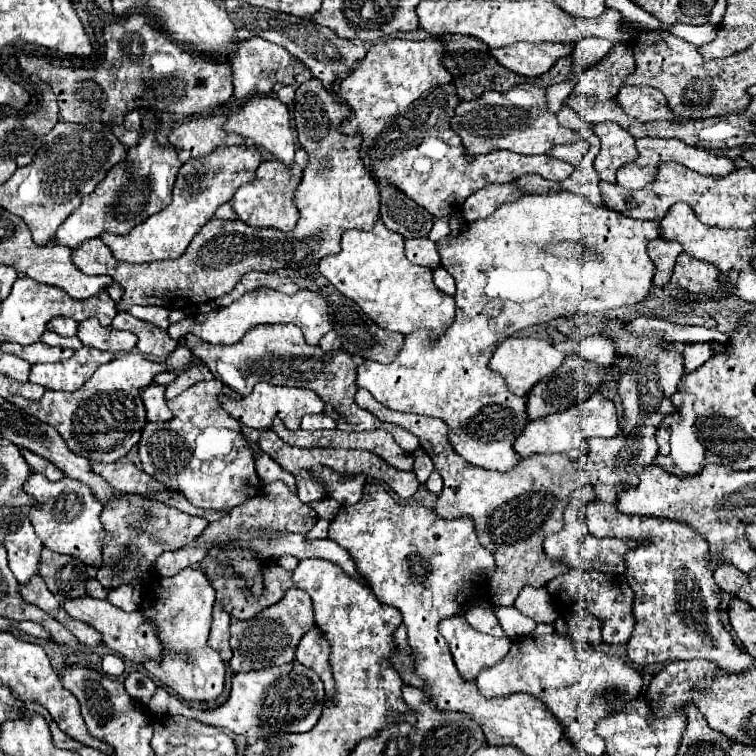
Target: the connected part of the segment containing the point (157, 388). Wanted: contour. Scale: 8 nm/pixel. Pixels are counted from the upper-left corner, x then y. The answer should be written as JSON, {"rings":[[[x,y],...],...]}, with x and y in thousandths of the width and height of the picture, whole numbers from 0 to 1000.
{"rings":[[[201,508],[196,513],[190,513],[188,519],[188,529],[193,534],[193,548],[196,548],[196,558],[225,558],[230,553],[230,548],[225,545],[225,540],[220,537],[220,524],[217,524],[217,511],[212,508]]]}

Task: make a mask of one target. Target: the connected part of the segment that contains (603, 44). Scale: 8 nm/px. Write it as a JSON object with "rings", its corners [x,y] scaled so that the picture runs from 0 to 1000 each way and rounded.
{"rings":[[[772,50],[767,58],[762,58],[759,74],[762,74],[762,95],[770,95],[775,87],[786,85],[788,79],[796,79],[810,63],[820,57],[799,50]]]}

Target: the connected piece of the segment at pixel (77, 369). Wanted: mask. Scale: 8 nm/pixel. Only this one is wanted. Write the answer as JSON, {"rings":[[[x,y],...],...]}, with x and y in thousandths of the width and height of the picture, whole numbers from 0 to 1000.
{"rings":[[[106,460],[98,466],[95,474],[79,476],[74,481],[45,481],[40,492],[40,505],[58,511],[61,516],[85,516],[98,519],[103,516],[130,484],[146,479],[151,468],[132,466],[127,460]]]}

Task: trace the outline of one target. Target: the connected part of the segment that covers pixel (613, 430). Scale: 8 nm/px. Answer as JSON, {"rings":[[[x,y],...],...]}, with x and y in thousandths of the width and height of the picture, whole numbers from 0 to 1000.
{"rings":[[[786,519],[775,532],[765,537],[698,558],[696,566],[690,569],[690,577],[685,577],[685,582],[680,585],[680,595],[690,606],[698,606],[704,601],[733,601],[733,598],[751,601],[757,606],[770,606],[778,601],[778,579],[783,577],[812,579],[817,574],[820,574],[820,563],[817,563],[817,548],[812,532],[799,526],[794,519]]]}

